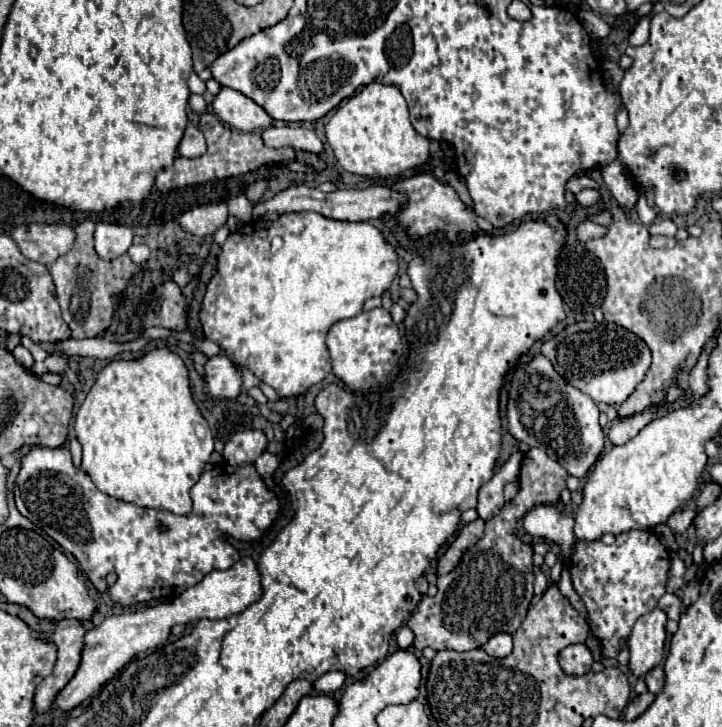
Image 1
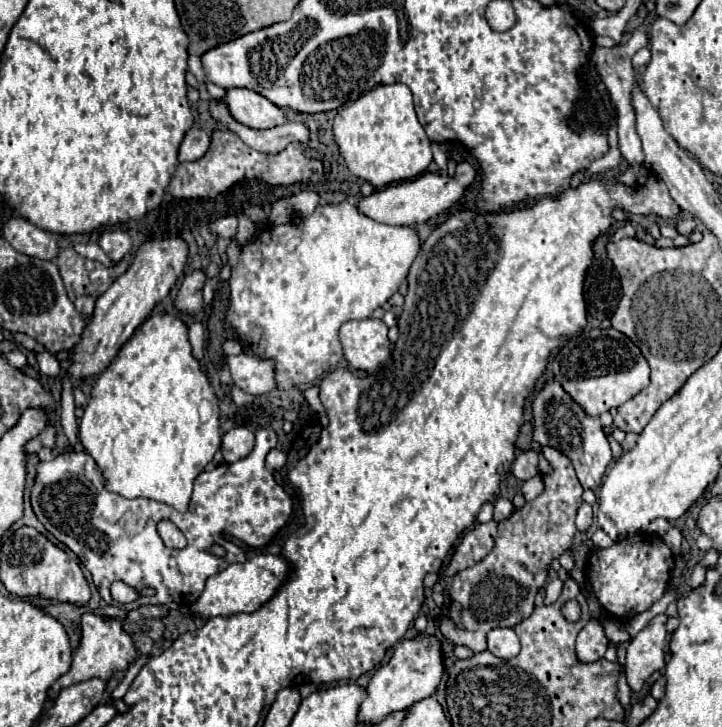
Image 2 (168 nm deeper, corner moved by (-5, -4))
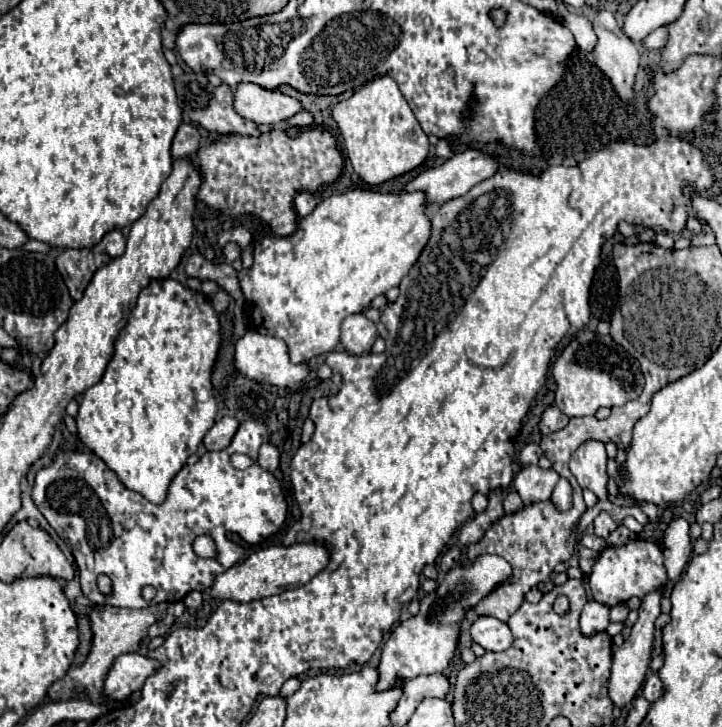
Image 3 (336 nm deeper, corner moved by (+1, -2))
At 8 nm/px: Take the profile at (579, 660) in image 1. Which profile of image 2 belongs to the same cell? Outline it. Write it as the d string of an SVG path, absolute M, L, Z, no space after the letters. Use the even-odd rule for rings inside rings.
M588 621L588 625L578 633L576 639L576 657L582 663L594 663L602 659L608 649L608 639L598 621Z

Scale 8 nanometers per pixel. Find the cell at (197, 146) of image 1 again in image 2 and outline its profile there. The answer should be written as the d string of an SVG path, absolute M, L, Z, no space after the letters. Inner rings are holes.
M190 129L184 135L184 141L180 145L180 161L196 161L200 157L204 157L204 153L210 147L210 137L206 131L202 129Z

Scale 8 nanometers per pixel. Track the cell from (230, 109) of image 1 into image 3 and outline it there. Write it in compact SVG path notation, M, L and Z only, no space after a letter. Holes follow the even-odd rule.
M240 83L236 87L236 111L256 125L272 125L294 117L302 111L302 103L292 95L284 95L280 89Z

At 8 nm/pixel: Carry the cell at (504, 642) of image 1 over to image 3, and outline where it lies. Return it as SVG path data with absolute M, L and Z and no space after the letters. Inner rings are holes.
M480 615L470 627L474 643L482 645L486 651L506 651L512 645L510 627L496 617Z

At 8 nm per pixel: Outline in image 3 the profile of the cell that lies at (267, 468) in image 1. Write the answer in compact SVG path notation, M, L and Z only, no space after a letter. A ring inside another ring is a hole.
M264 443L260 447L260 455L258 455L258 465L266 471L274 471L278 467L278 461L280 461L280 455L278 455L278 449L272 445L272 443Z

